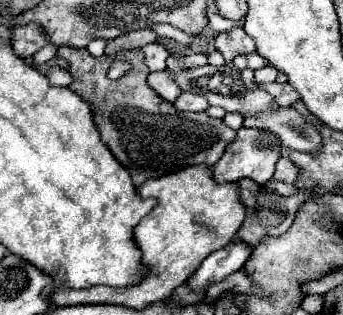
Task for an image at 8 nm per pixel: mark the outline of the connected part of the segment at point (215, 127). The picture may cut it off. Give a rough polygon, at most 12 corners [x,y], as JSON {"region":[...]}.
{"region":[[55,46],[71,90],[139,188],[213,166],[235,132],[179,112],[147,84],[141,50]]}

